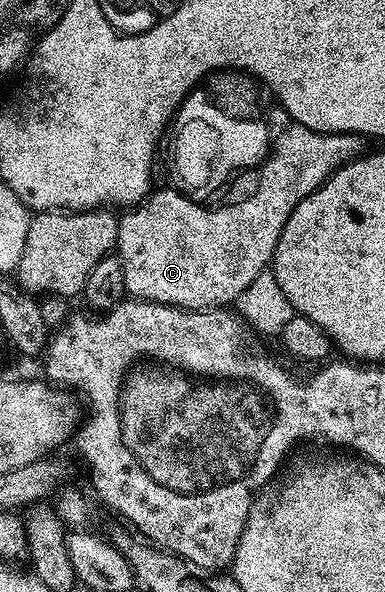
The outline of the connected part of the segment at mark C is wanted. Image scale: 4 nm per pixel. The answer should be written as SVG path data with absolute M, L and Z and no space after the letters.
M295 122L289 125L277 136L275 133L270 144L271 155L258 172L260 189L253 196L225 208L204 208L208 206L191 200L175 187L157 187L151 195L119 217L120 229L114 252L122 262L124 290L129 297L186 308L190 312L223 308L235 302L250 282L271 265L282 226L286 226L298 202L318 190L318 186L326 183L336 169L357 159L365 151L366 144L365 137L357 136L355 132L315 132Z

